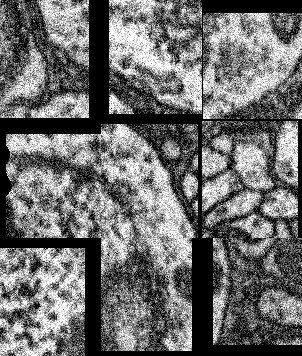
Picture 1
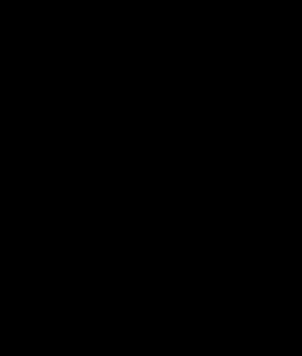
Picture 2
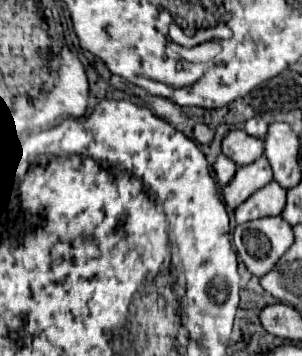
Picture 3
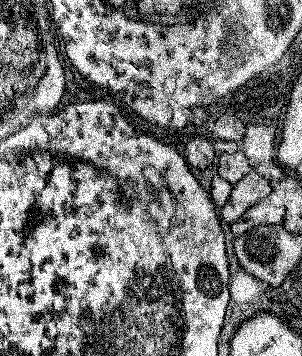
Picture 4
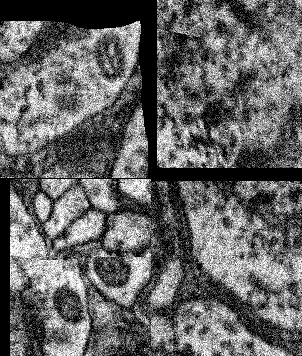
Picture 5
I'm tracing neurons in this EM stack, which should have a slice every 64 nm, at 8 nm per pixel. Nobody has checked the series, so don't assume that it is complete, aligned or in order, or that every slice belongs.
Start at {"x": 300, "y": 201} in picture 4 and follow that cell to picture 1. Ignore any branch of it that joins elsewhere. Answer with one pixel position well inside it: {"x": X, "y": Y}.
{"x": 284, "y": 203}

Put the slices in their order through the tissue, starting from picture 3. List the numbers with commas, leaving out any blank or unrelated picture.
3, 1, 5, 4

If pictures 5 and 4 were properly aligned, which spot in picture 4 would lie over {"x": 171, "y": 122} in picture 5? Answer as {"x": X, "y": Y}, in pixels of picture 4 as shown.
{"x": 16, "y": 297}

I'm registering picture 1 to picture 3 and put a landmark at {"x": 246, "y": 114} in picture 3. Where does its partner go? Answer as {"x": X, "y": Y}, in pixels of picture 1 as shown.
{"x": 211, "y": 129}

